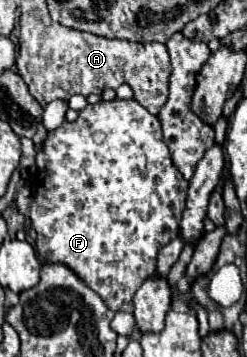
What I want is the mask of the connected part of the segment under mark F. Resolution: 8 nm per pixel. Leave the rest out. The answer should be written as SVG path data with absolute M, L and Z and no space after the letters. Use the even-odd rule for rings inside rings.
M113 99L113 101L101 101L97 105L87 105L83 111L79 111L77 121L73 123L65 123L55 131L47 133L47 139L43 143L43 151L37 153L37 179L39 185L35 189L33 201L29 205L29 221L31 227L37 231L37 253L45 263L63 263L67 265L73 273L77 273L87 287L91 287L111 311L133 311L133 295L135 291L149 279L155 275L155 263L157 263L157 253L161 251L161 247L165 247L169 241L173 241L173 237L177 237L177 225L181 219L181 213L185 209L185 197L187 197L187 187L189 183L181 177L181 173L177 171L177 167L171 161L171 153L167 143L163 141L163 133L161 133L161 123L157 119L157 115L151 115L141 103L137 103L135 99Z

